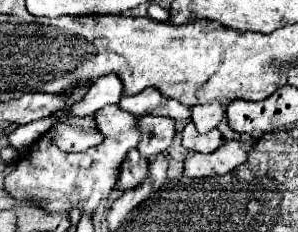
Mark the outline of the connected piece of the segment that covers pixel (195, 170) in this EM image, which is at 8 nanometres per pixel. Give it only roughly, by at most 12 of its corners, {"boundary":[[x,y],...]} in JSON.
{"boundary":[[241,141],[189,153],[187,177],[225,175],[247,161]]}

